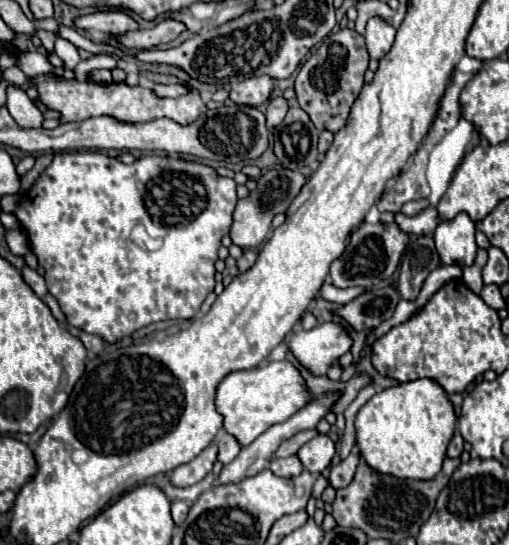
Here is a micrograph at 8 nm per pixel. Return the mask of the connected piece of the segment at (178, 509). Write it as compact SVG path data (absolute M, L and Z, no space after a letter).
M175 500L175 502L171 504L171 514L173 514L175 524L181 524L181 522L187 518L187 512L189 512L189 504L187 504L187 502Z

